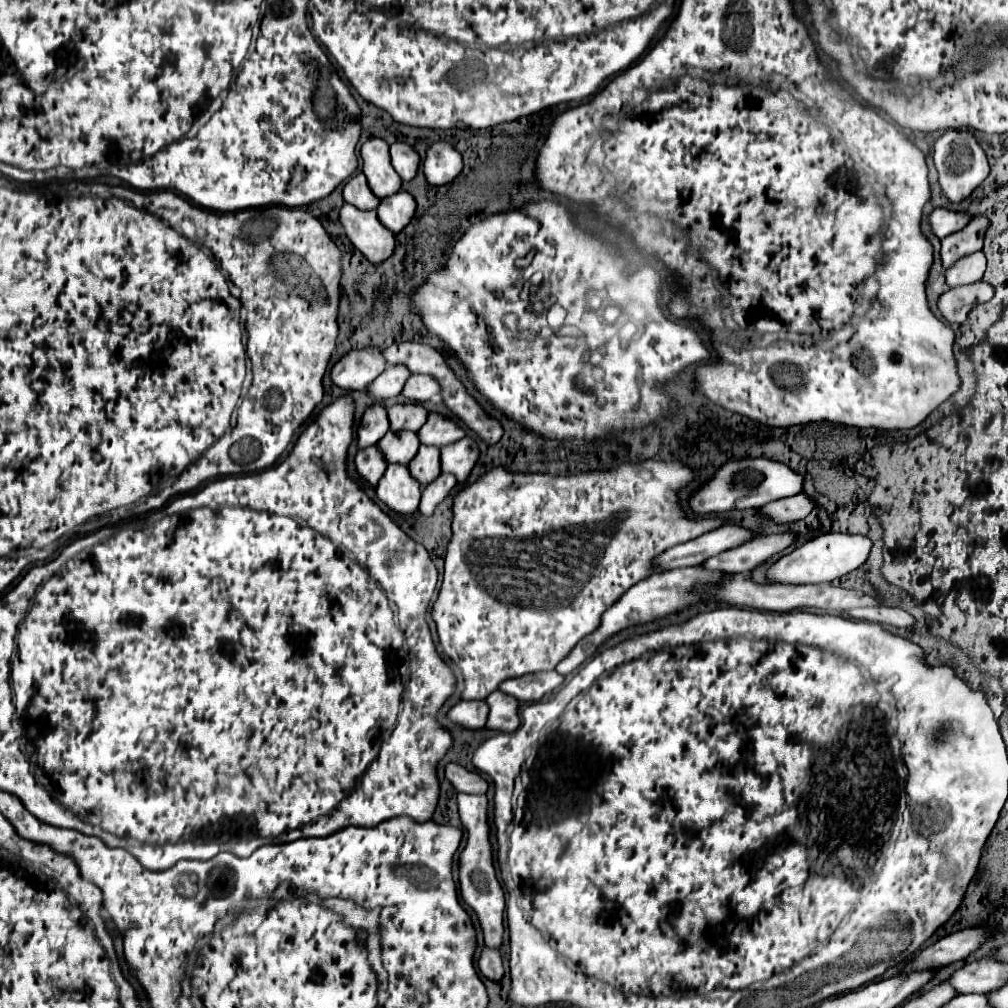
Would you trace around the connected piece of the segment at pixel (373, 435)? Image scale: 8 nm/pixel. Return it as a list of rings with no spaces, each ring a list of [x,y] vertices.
[[[381,405],[369,407],[357,429],[357,449],[375,445],[387,431],[389,431],[389,419],[387,419],[385,407]]]

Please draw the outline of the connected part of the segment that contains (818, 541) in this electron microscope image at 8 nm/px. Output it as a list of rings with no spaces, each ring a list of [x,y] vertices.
[[[827,533],[807,541],[789,555],[783,555],[779,561],[771,565],[771,569],[767,569],[765,575],[767,581],[771,583],[827,583],[861,567],[867,561],[869,549],[871,549],[871,539],[863,535]]]

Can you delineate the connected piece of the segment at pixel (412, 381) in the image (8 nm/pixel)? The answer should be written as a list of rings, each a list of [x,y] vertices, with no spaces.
[[[411,375],[405,381],[401,395],[411,403],[425,403],[439,393],[439,385],[429,375]]]

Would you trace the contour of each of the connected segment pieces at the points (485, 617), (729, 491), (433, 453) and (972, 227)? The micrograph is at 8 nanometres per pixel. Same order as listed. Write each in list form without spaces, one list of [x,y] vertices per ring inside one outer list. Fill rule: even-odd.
[[[649,459],[643,462],[626,463],[612,468],[611,470],[597,470],[595,473],[577,473],[577,475],[565,475],[565,477],[551,477],[543,473],[535,475],[515,475],[507,473],[503,467],[491,469],[485,473],[479,481],[465,487],[457,493],[453,501],[453,537],[447,545],[447,557],[445,557],[445,579],[443,587],[439,591],[439,599],[433,607],[433,619],[437,623],[439,643],[443,653],[461,669],[463,675],[463,693],[461,699],[485,699],[491,691],[497,689],[497,685],[503,679],[521,677],[527,673],[539,673],[539,671],[551,671],[555,665],[567,657],[567,653],[577,645],[581,637],[595,631],[599,625],[599,619],[603,611],[617,601],[633,583],[649,577],[655,569],[651,569],[651,559],[665,549],[691,541],[705,531],[717,529],[723,525],[723,521],[717,519],[687,519],[679,505],[677,505],[677,489],[681,489],[685,483],[691,481],[691,469],[677,463],[661,463],[657,459]]]
[[[765,457],[759,459],[737,459],[723,463],[709,481],[705,481],[691,497],[689,507],[697,517],[709,513],[727,513],[733,509],[761,509],[765,503],[793,497],[801,493],[803,477],[791,471],[787,465],[779,461],[771,461]]]
[[[421,445],[415,459],[409,463],[409,473],[413,473],[413,479],[417,479],[421,485],[433,483],[433,479],[437,479],[437,475],[441,473],[439,449]]]
[[[977,217],[973,221],[969,221],[969,225],[953,235],[949,235],[949,239],[941,241],[941,263],[943,269],[947,271],[953,263],[957,263],[957,259],[971,255],[973,251],[979,251],[983,247],[983,233],[987,229],[987,219],[985,217]]]

